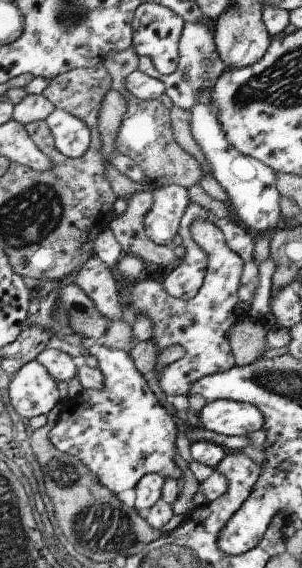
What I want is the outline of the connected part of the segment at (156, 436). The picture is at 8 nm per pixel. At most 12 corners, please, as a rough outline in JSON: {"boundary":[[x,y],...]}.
{"boundary":[[124,350],[48,434],[114,495],[182,481],[176,421]]}

